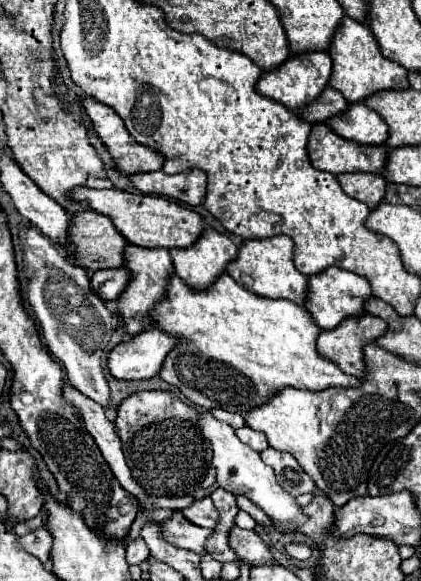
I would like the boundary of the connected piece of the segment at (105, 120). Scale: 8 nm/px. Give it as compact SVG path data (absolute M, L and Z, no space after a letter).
M92 98L82 100L86 116L90 118L96 134L106 144L110 156L116 160L116 166L124 174L138 174L138 172L152 172L160 170L164 164L164 156L156 152L156 148L138 144L130 132L126 130L122 118L112 112L106 104L100 104Z

